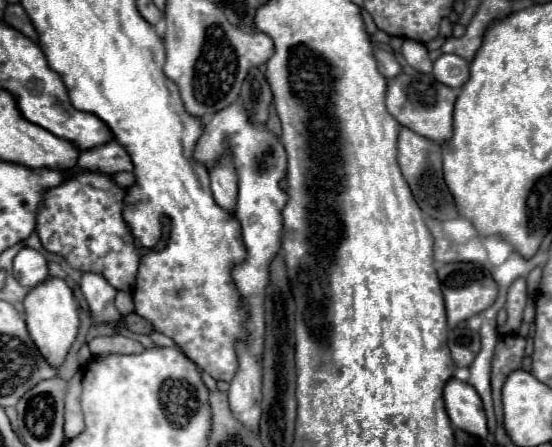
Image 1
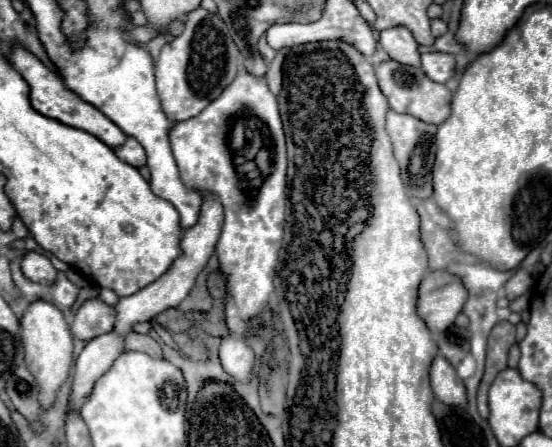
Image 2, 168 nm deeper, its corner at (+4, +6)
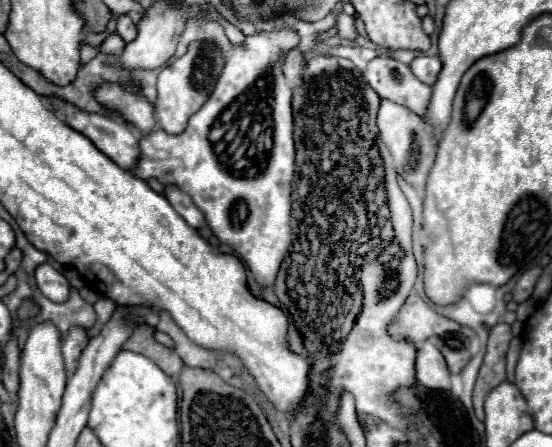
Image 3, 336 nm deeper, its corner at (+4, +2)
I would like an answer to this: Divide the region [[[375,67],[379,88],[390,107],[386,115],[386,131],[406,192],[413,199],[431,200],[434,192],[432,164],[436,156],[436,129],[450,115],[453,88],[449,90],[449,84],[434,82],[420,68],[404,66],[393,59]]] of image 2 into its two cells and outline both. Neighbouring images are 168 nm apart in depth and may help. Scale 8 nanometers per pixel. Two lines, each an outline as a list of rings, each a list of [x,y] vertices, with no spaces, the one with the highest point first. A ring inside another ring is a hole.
[[[393,59],[376,65],[376,76],[381,93],[386,96],[390,110],[413,116],[427,124],[440,125],[450,115],[453,88],[449,84],[434,82],[420,68],[404,66]]]
[[[388,110],[386,115],[386,131],[392,142],[392,151],[397,160],[406,192],[413,199],[421,201],[431,200],[433,197],[432,164],[436,156],[436,129],[437,126],[427,124],[398,112]]]

